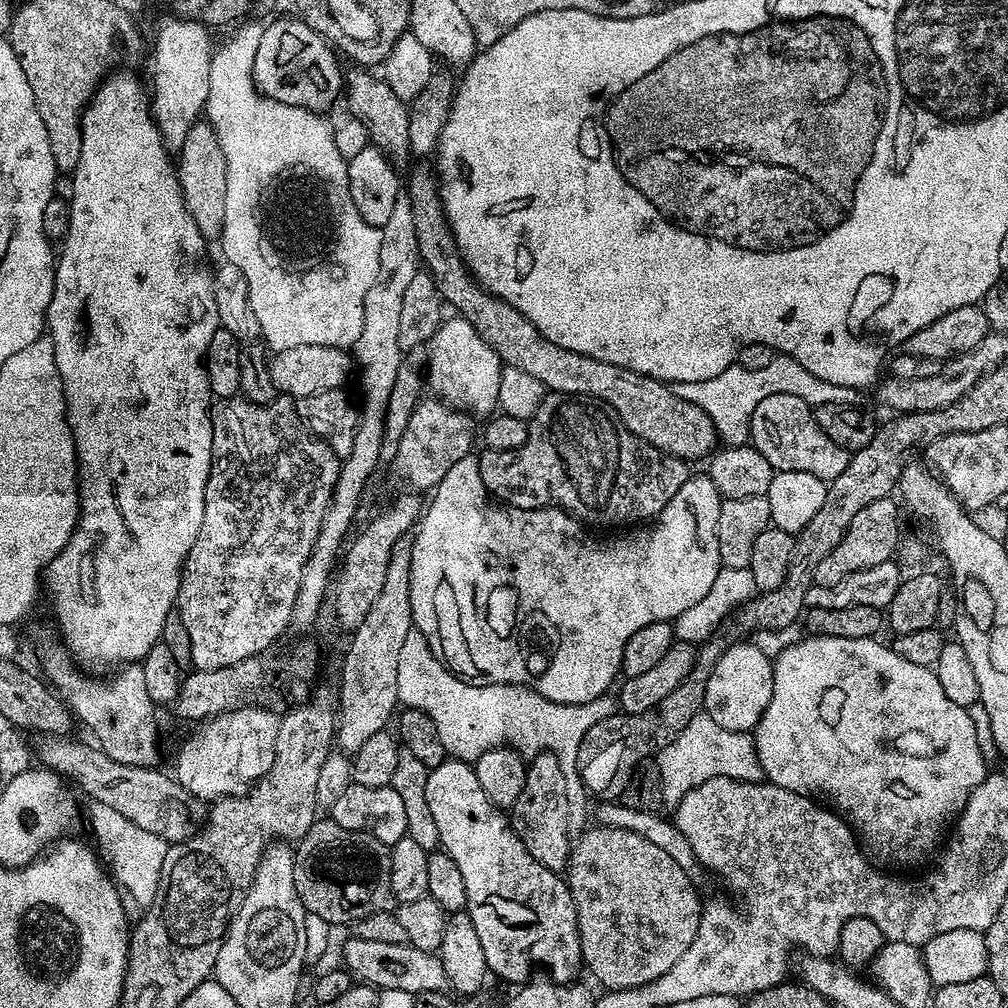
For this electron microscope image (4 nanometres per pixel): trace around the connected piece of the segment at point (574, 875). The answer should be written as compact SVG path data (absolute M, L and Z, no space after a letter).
M593 826L589 832L584 832L580 837L575 837L574 843L571 845L568 853L568 867L566 869L566 883L570 894L574 898L574 906L576 907L576 917L578 918L578 934L580 935L580 959L583 967L592 971L592 976L603 987L608 990L618 988L641 988L644 984L657 980L662 974L666 974L666 970L670 970L670 966L674 966L674 962L678 962L678 958L682 958L682 954L686 954L686 950L690 950L690 942L694 942L694 934L698 934L698 926L700 925L700 914L702 911L702 899L696 893L696 888L692 885L693 877L674 862L674 858L666 854L659 846L654 846L652 842L648 842L646 838L642 838L639 834L631 833L626 829L614 829L609 827Z

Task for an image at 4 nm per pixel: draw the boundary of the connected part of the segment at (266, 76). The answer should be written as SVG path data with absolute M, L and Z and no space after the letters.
M295 19L276 20L268 29L265 27L261 31L258 54L254 54L252 83L255 84L256 90L261 97L269 100L277 100L283 104L293 104L299 108L325 110L324 108L330 107L339 96L341 99L346 80L342 75L342 68L340 72L340 64L336 61L337 53L334 51L333 45L319 32L314 31L311 26L304 23L303 19Z

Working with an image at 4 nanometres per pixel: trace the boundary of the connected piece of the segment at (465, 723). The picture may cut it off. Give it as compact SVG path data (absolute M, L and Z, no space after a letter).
M412 631L410 634L406 634L406 642L402 642L402 651L398 653L398 701L404 708L417 708L425 712L430 718L430 722L434 722L434 727L438 730L438 738L442 738L442 746L445 753L449 757L457 760L466 760L474 762L478 757L486 750L491 748L503 748L505 746L511 746L516 749L517 752L523 754L525 757L531 758L538 752L552 752L558 758L558 766L562 766L562 774L566 778L566 790L569 797L576 798L576 796L585 795L586 789L583 784L580 783L580 770L576 766L576 759L578 758L578 750L580 749L580 743L582 738L586 734L586 730L590 730L590 726L594 726L598 722L602 722L606 718L617 715L618 704L615 699L611 700L611 695L605 694L594 698L590 702L585 704L559 704L558 702L550 702L546 698L542 698L542 694L538 694L533 688L523 688L517 684L490 684L487 682L469 682L467 679L461 678L457 673L453 672L448 665L443 664L436 655L430 650L430 646L426 642L426 638L422 633L418 631Z

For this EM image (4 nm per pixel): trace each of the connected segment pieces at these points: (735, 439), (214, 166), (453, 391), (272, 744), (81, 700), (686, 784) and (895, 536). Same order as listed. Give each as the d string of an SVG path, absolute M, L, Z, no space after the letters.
M774 358L770 366L763 370L746 370L740 364L733 364L732 367L722 370L718 378L706 378L706 382L682 382L675 385L678 398L686 398L686 402L694 402L694 406L702 406L706 414L716 427L716 435L725 445L749 443L750 422L758 402L762 398L770 398L770 394L785 392L800 396L802 402L813 406L834 402L839 404L847 401L850 396L850 389L846 386L834 386L822 378L814 378L806 366L802 366L796 360L787 358Z
M201 118L194 126L190 126L190 134L186 134L186 142L182 142L178 150L175 165L176 177L182 186L182 194L190 210L190 218L194 218L198 230L206 238L219 237L224 231L224 219L226 218L226 154L222 154L222 142L218 142L218 134L212 129L207 119Z
M461 316L445 319L426 345L426 384L445 404L467 412L476 418L487 418L498 408L498 382L501 362L498 354L482 342L478 330Z
M260 706L232 708L217 716L209 716L181 746L176 756L174 776L187 792L193 792L205 802L212 802L227 795L239 796L267 775L276 758L281 717L256 707Z
M40 636L36 640L39 671L56 695L68 705L73 717L79 723L81 720L96 735L95 743L106 755L114 758L114 762L143 768L157 767L161 763L160 728L156 725L158 705L146 691L143 667L139 663L126 664L115 669L107 678L89 674L78 667L72 653L53 636Z
M703 714L690 718L686 730L670 742L658 754L662 774L662 798L664 804L675 806L694 786L702 786L710 778L725 776L735 780L765 779L764 771L756 753L756 741L752 732L726 730L714 722L714 718Z
M892 496L878 498L870 502L870 506L862 506L858 514L854 514L854 522L850 522L850 530L842 534L842 542L818 562L812 575L812 583L818 586L838 586L842 578L850 578L858 570L870 570L870 566L878 566L882 562L893 559L901 547L900 540L900 512L896 509L897 501Z

